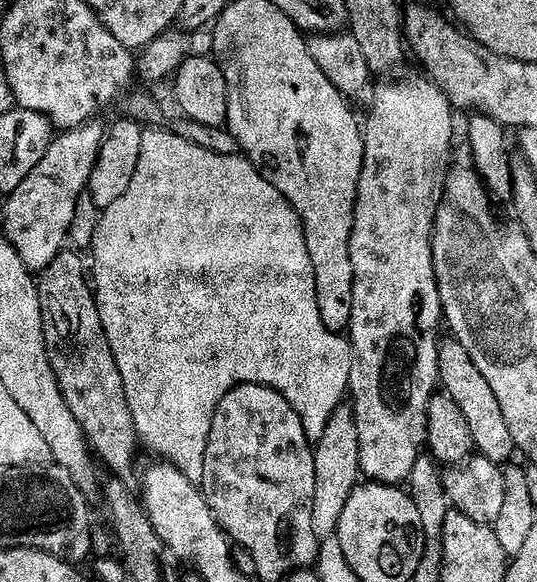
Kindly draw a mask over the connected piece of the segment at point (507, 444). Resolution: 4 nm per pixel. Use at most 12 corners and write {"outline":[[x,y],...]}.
{"outline":[[441,339],[439,387],[470,425],[473,449],[517,455],[502,405],[474,358]]}

